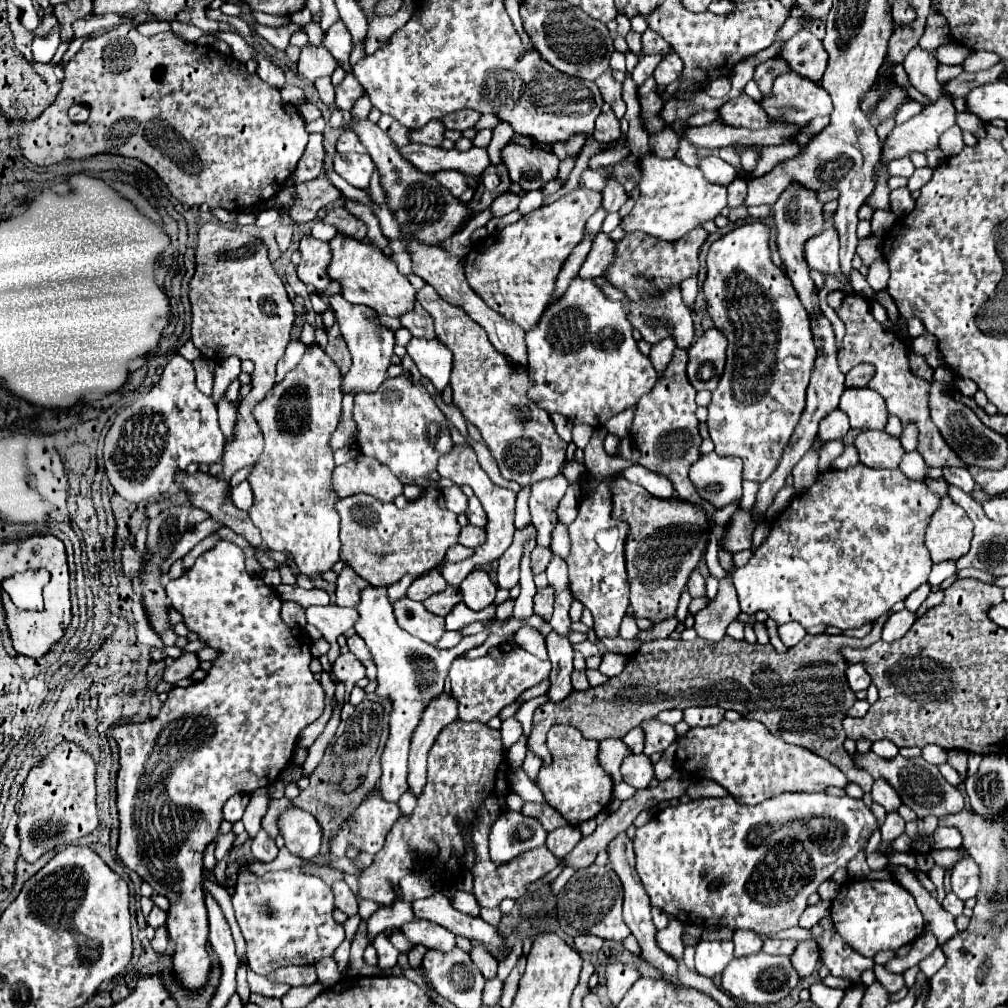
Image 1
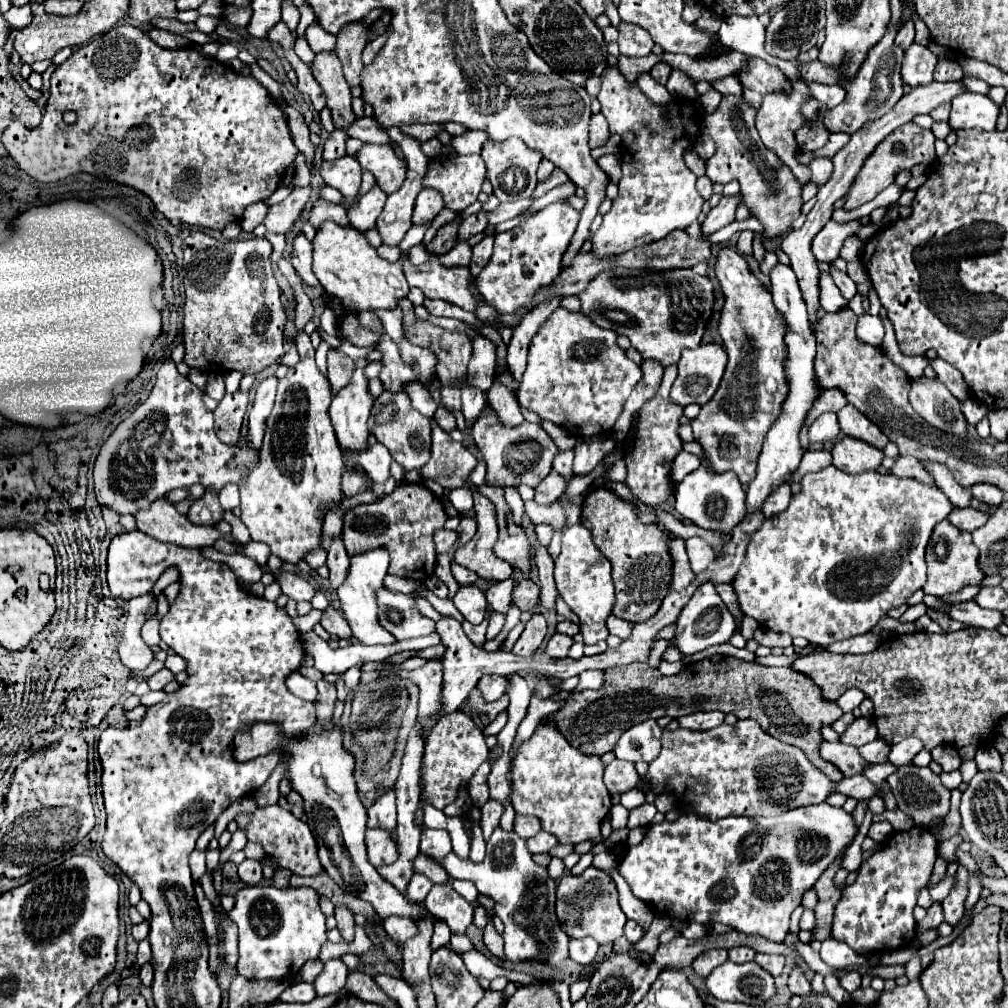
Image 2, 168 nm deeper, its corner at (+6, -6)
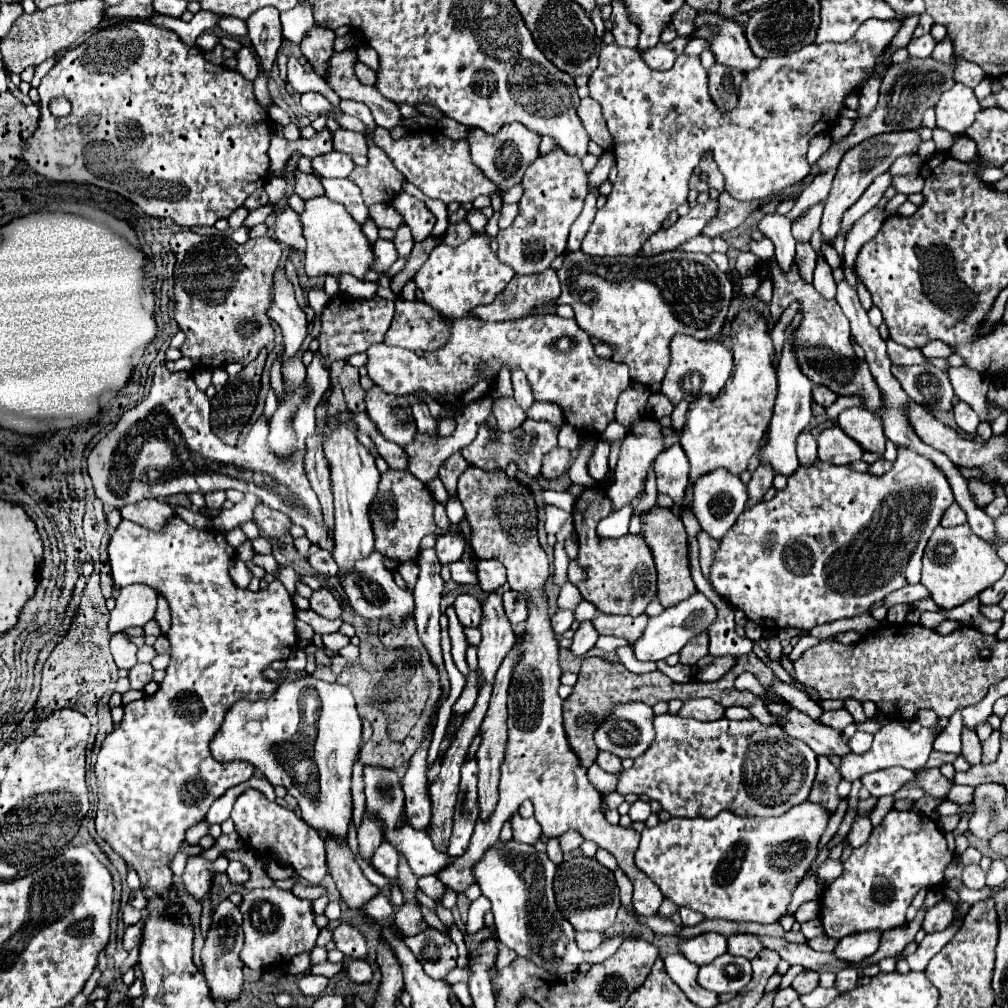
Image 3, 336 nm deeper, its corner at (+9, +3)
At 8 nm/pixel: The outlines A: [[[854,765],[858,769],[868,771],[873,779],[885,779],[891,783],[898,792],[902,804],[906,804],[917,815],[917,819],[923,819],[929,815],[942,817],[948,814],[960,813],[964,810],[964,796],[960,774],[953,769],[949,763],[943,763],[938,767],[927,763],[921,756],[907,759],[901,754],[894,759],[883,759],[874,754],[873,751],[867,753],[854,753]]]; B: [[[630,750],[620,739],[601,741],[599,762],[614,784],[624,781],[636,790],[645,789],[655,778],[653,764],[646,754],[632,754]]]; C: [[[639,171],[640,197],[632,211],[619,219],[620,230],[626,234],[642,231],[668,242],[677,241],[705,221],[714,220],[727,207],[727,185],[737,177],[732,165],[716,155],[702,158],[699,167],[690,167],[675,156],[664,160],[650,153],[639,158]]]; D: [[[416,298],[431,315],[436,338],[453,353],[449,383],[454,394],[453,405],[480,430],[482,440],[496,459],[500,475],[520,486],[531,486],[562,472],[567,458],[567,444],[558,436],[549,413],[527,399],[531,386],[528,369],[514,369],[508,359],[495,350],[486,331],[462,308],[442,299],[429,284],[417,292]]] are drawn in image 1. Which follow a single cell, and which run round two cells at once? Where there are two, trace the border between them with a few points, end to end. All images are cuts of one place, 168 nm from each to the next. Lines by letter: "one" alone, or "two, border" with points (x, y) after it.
A: two, border (939, 766), (939, 772), (948, 782), (961, 787)
B: two, border (631, 753), (618, 766), (622, 780)
C: two, border (700, 167), (702, 173), (711, 182), (726, 186)
D: one

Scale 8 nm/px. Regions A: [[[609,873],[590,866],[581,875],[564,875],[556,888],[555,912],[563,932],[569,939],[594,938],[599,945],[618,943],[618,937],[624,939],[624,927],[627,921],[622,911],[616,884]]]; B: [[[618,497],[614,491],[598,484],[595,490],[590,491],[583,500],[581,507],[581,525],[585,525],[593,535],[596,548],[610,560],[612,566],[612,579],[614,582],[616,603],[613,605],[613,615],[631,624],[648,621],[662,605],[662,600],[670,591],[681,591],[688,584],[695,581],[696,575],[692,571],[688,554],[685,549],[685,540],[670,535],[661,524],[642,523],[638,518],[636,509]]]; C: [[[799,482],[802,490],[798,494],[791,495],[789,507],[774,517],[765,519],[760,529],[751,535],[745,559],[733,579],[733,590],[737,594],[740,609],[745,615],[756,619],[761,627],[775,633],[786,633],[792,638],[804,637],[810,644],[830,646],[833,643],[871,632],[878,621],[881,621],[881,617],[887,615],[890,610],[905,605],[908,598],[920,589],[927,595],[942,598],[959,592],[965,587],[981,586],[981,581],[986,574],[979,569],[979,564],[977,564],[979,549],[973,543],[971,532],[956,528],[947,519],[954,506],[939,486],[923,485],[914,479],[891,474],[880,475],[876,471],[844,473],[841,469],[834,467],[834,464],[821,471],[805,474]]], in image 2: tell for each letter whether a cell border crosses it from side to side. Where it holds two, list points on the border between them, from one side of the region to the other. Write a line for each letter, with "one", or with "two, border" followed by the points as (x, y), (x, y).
A: one
B: two, border (670, 535), (668, 547), (672, 558), (672, 575), (669, 585), (671, 590)
C: two, border (946, 518), (941, 520), (932, 529), (924, 550), (926, 580), (921, 588)

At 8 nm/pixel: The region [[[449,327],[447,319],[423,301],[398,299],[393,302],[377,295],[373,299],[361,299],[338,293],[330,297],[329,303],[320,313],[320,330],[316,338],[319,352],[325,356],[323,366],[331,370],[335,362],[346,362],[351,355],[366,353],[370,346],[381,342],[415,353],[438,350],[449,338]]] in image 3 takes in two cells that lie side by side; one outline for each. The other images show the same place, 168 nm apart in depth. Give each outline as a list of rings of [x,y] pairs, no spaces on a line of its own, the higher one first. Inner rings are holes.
[[[344,293],[330,297],[329,303],[320,313],[320,330],[316,334],[319,352],[325,356],[324,368],[331,370],[331,366],[335,362],[339,362],[339,360],[346,362],[351,355],[360,352],[366,353],[373,344],[383,342],[394,314],[395,302],[377,295],[373,299],[361,299]]]
[[[398,299],[383,343],[415,353],[438,350],[449,338],[447,319],[419,300]]]

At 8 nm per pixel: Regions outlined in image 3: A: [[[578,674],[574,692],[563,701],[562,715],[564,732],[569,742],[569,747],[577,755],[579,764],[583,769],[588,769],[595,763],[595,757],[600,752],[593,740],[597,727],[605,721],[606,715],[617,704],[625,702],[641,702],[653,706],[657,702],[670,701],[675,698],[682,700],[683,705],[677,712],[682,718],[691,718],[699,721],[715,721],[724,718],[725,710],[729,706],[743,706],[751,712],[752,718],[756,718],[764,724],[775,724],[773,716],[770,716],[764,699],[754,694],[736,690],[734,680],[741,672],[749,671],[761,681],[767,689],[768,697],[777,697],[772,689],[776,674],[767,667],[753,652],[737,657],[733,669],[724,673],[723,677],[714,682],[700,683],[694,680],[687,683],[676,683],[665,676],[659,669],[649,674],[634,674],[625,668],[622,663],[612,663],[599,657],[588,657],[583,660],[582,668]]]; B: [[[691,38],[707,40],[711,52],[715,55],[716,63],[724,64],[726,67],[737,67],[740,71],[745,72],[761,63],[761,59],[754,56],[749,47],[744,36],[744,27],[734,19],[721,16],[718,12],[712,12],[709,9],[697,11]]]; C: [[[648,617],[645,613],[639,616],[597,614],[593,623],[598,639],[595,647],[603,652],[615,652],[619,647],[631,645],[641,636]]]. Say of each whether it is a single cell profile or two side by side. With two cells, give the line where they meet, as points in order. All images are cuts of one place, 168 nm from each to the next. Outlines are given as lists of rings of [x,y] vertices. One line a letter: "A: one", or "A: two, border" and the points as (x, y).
A: two, border (683, 702), (691, 698), (708, 697), (726, 708)
B: one
C: two, border (598, 635), (619, 636), (629, 643)

